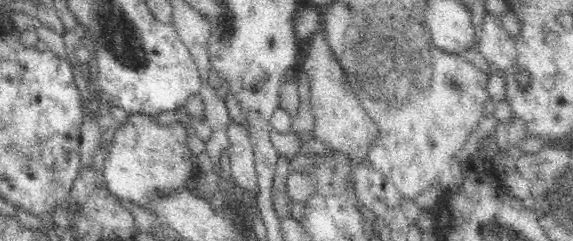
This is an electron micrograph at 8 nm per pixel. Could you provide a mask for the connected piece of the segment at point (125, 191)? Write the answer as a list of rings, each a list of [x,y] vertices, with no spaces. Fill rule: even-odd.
[[[130,115],[130,120],[115,132],[104,156],[101,172],[106,189],[117,199],[142,207],[146,206],[146,196],[150,192],[174,192],[178,188],[187,188],[200,194],[199,177],[190,169],[192,154],[186,147],[187,127],[182,124],[158,126],[148,115]]]

